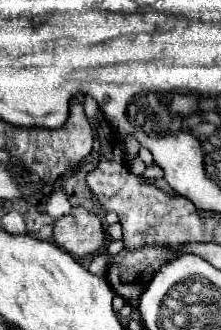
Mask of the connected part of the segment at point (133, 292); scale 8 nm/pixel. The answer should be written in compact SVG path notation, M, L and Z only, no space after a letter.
M143 246L141 250L121 250L109 264L107 270L107 282L113 286L113 290L123 296L131 306L137 306L137 298L149 284L151 274L155 274L163 262L167 260L167 248L165 246Z

